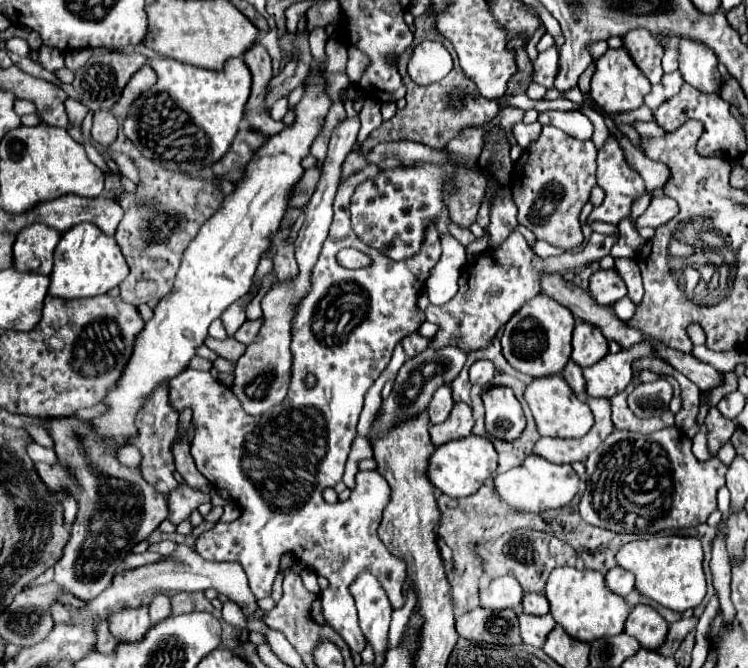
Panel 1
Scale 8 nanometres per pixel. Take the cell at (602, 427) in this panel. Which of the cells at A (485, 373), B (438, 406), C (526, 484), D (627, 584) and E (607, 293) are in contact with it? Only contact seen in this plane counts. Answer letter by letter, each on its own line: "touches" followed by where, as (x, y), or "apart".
A: apart
B: apart
C: touches (549, 460)
D: apart
E: apart

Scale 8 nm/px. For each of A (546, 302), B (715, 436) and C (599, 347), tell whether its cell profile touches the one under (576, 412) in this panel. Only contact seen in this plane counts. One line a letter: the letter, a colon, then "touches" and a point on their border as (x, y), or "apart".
A: touches (547, 375)
B: apart
C: apart

